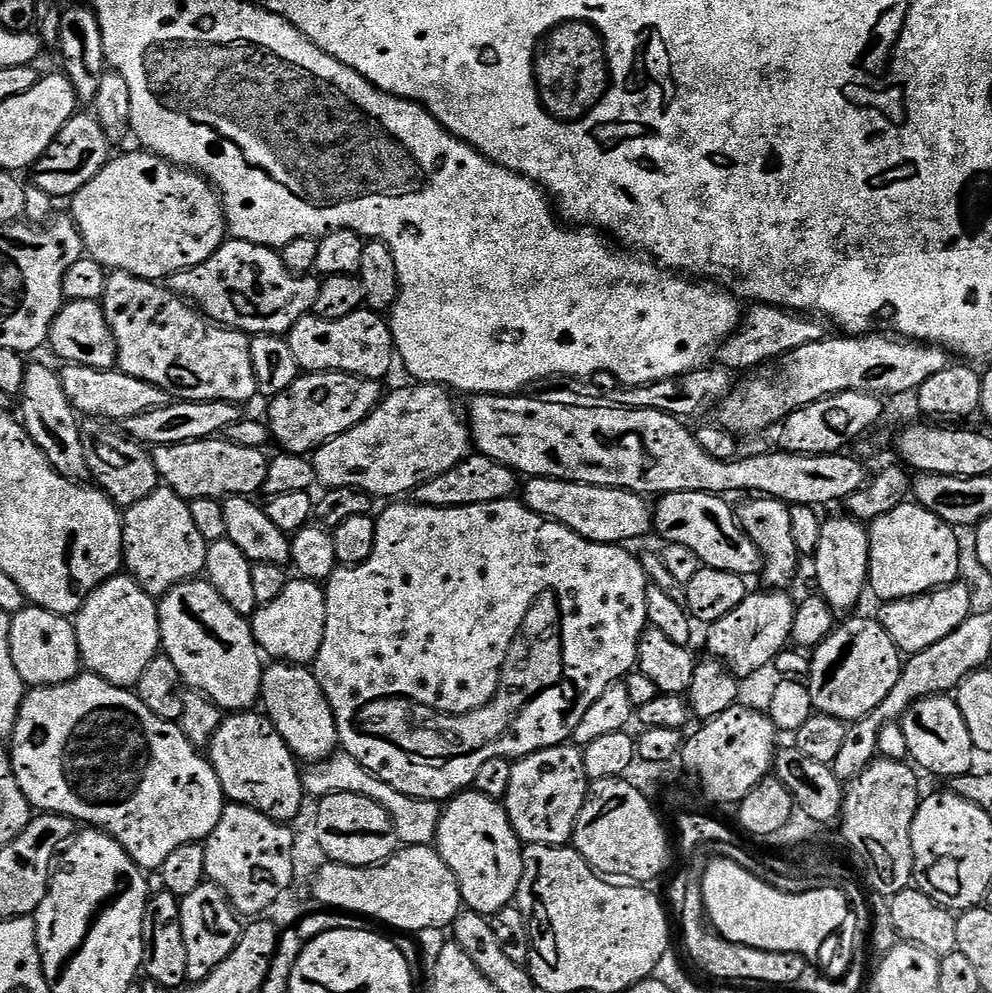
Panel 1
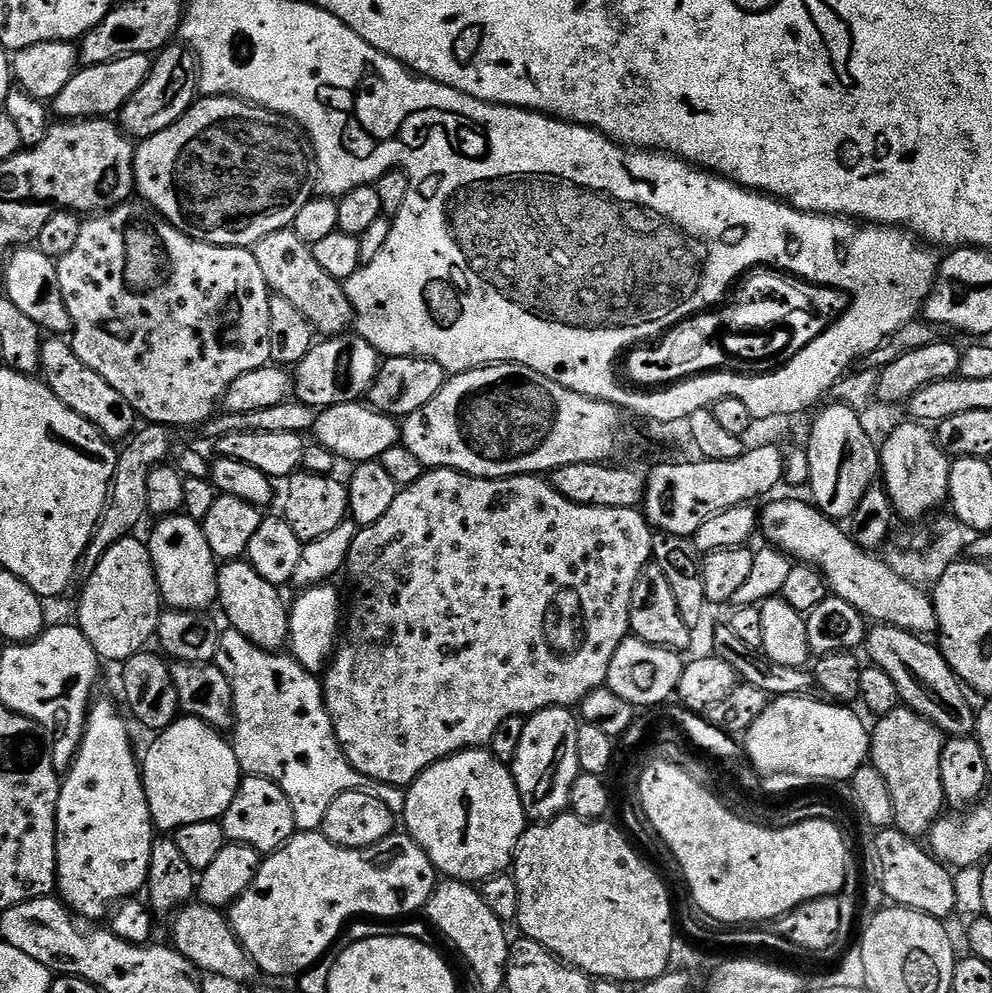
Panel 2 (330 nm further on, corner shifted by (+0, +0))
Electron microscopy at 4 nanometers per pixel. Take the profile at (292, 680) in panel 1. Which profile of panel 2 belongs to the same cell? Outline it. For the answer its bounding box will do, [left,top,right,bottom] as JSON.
[216,559,290,653]

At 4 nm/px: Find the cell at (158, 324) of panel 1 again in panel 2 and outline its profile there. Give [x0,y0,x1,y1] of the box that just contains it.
[56,199,271,430]

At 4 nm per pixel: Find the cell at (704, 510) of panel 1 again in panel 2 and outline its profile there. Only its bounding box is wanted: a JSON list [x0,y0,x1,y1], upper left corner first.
[758,500,936,632]

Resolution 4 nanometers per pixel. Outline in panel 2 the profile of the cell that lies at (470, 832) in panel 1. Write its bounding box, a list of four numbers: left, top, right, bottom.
[402,750,526,882]

